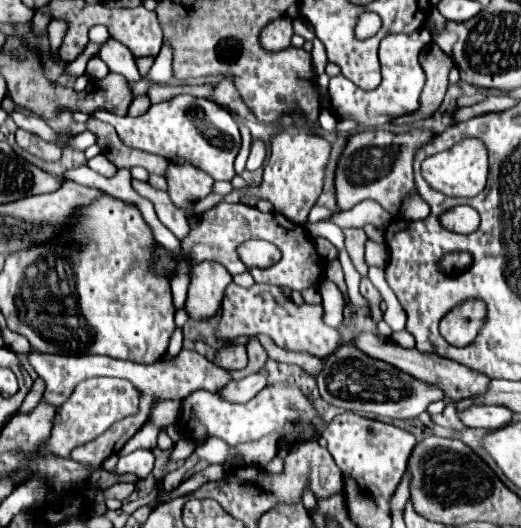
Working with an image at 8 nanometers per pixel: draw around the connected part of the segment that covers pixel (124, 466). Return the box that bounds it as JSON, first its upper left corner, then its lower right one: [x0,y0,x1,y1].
[114,456,154,478]

